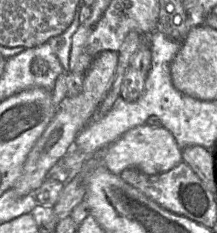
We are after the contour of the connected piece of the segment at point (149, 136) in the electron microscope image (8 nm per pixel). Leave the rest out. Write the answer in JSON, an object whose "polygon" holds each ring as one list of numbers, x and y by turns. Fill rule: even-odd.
{"polygon":[[146,124,134,127,124,133,100,154,101,162,113,174,120,175,125,169,136,169,147,175,167,172,182,162,182,149,173,135,164,127,150,127]]}

